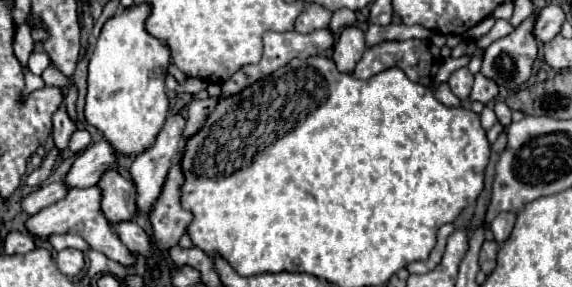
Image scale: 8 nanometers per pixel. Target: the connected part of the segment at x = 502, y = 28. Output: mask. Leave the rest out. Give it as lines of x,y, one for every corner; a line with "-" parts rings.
497,20
495,26
489,30
489,34
485,34
483,38
479,38
479,40
475,40
475,42
479,42
479,46
487,48
491,42
495,42
495,40
499,40
499,38
511,34
511,30
513,30
513,26
511,26
507,20

